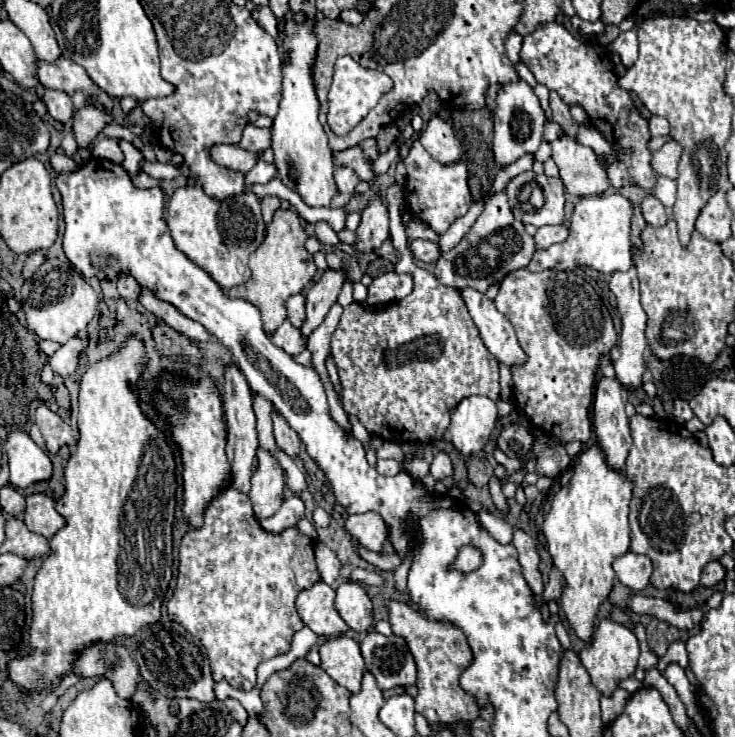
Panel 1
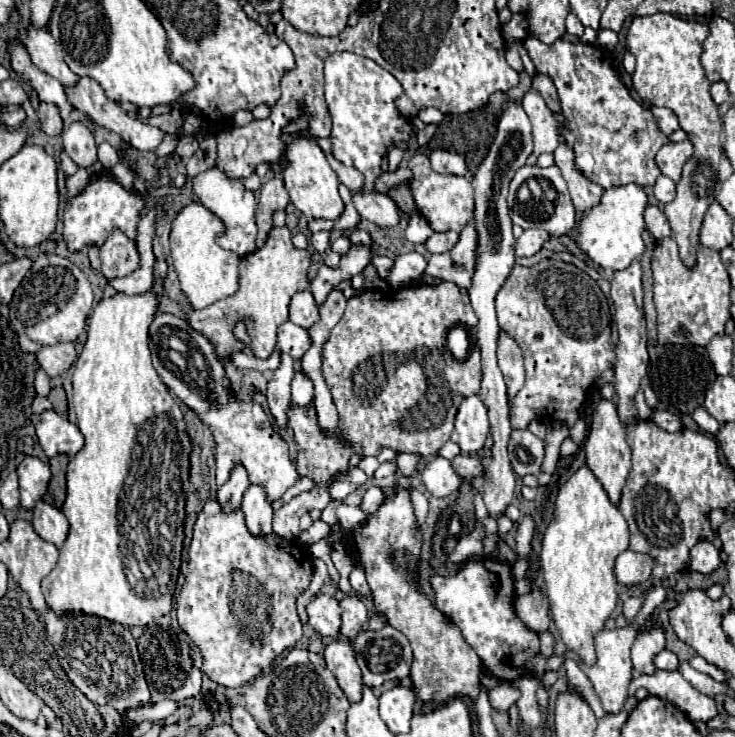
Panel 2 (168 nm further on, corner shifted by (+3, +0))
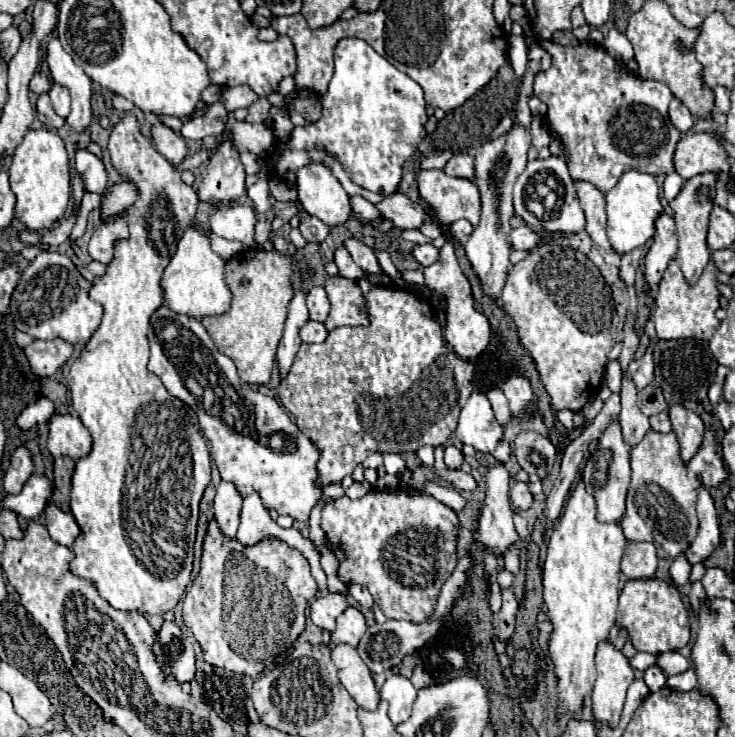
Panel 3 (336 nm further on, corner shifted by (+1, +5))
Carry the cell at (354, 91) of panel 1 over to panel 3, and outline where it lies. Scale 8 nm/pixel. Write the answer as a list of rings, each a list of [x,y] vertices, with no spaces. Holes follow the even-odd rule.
[[[343,38],[335,48],[335,72],[321,104],[323,118],[307,128],[295,128],[293,136],[279,146],[285,156],[279,158],[275,174],[295,184],[295,172],[309,164],[305,148],[323,146],[337,156],[357,186],[383,196],[393,194],[405,160],[411,158],[425,136],[427,114],[421,86],[379,56],[367,42]]]

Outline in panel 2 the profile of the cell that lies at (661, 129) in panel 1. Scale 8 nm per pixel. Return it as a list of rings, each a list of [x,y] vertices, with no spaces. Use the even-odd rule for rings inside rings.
[[[650,105],[650,109],[659,123],[659,129],[665,133],[665,135],[671,135],[673,131],[679,129],[679,119],[677,115],[673,115],[673,111],[669,111],[668,108],[659,108]]]

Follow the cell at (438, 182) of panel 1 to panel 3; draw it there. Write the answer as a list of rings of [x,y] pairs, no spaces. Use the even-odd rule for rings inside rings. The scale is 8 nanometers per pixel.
[[[421,170],[417,184],[421,200],[433,208],[443,226],[459,218],[469,220],[473,226],[479,222],[479,190],[471,180],[447,176],[443,170]]]

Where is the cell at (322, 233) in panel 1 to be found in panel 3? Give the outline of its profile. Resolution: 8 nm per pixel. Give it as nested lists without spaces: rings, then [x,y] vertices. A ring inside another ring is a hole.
[[[347,238],[347,240],[345,240],[345,248],[349,250],[353,262],[355,262],[357,266],[361,266],[365,272],[369,272],[369,274],[379,274],[379,272],[381,272],[379,264],[377,264],[377,260],[375,260],[375,256],[373,256],[373,250],[371,250],[369,246],[365,246],[361,240],[357,240],[357,238]]]

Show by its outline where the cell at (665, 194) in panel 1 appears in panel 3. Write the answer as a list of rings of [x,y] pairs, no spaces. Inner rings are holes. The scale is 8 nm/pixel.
[[[671,172],[671,174],[667,174],[667,178],[665,178],[665,184],[663,184],[663,196],[671,202],[677,194],[679,194],[679,190],[681,190],[681,186],[683,186],[683,178],[677,174],[677,172]]]

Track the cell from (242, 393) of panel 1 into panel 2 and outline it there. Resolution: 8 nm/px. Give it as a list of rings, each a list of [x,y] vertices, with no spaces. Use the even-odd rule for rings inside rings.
[[[239,465],[233,469],[229,481],[225,485],[219,487],[217,491],[217,501],[221,505],[221,509],[225,513],[229,511],[237,511],[241,507],[241,499],[243,493],[249,489],[249,479],[247,479],[247,471]]]

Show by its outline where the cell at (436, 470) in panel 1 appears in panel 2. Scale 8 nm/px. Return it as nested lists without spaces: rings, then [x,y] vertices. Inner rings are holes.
[[[441,455],[431,457],[431,461],[421,469],[421,481],[427,487],[427,491],[439,499],[457,493],[461,487],[461,477]]]

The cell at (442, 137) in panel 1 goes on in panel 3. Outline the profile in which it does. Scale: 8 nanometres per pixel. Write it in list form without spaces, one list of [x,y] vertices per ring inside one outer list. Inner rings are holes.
[[[455,154],[449,158],[445,164],[445,174],[447,176],[459,176],[459,178],[469,178],[473,180],[473,156],[471,154]]]

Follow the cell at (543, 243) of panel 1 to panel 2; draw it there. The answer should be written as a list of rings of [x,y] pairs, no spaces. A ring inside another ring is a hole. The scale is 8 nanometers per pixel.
[[[527,229],[523,231],[523,235],[517,239],[517,245],[515,245],[515,255],[517,257],[531,257],[535,255],[543,243],[549,239],[549,235],[541,229]]]

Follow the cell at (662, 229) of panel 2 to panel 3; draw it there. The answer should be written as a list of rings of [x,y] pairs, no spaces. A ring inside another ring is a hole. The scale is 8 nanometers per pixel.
[[[659,214],[655,220],[655,236],[653,244],[645,256],[645,282],[647,288],[655,290],[669,260],[677,254],[677,238],[675,238],[675,222],[669,214]]]

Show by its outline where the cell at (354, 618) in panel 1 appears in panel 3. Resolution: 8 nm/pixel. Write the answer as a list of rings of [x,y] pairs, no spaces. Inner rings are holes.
[[[349,606],[339,618],[337,618],[337,628],[331,634],[335,644],[351,644],[357,646],[359,638],[365,634],[367,624],[357,606]]]

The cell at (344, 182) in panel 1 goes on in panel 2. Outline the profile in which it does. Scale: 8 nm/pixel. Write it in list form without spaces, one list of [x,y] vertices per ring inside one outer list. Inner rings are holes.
[[[353,193],[353,203],[359,215],[379,227],[395,227],[399,225],[399,209],[387,195],[381,193]]]

